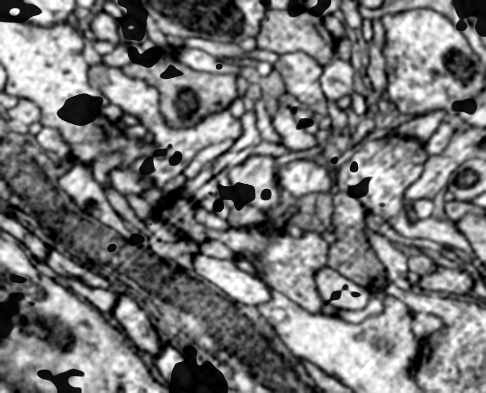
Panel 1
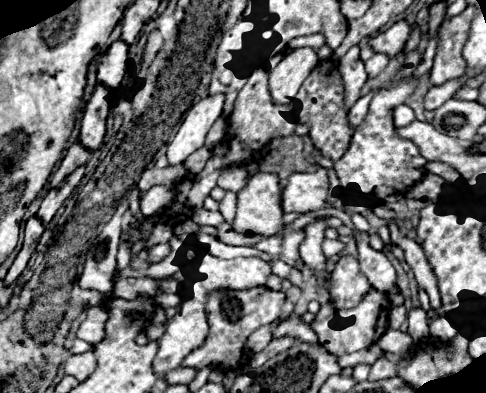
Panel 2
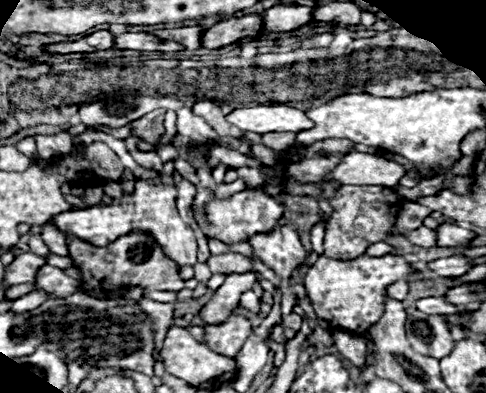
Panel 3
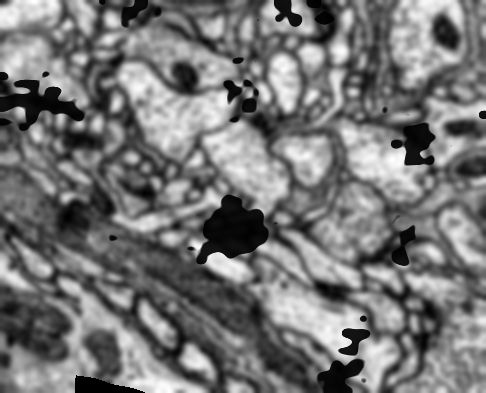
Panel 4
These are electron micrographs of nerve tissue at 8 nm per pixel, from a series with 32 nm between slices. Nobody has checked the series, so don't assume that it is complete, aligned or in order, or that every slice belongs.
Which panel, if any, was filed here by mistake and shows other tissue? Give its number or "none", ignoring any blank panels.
none

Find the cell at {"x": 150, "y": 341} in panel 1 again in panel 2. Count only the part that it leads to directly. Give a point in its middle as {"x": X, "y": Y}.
{"x": 93, "y": 130}

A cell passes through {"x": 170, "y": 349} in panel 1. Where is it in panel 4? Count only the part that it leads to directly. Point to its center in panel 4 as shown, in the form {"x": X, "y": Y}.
{"x": 196, "y": 362}

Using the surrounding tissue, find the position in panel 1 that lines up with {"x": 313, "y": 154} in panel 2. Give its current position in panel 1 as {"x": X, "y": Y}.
{"x": 325, "y": 206}

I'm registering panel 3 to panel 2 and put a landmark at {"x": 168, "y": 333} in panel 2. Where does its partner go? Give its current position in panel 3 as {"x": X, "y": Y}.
{"x": 87, "y": 210}

